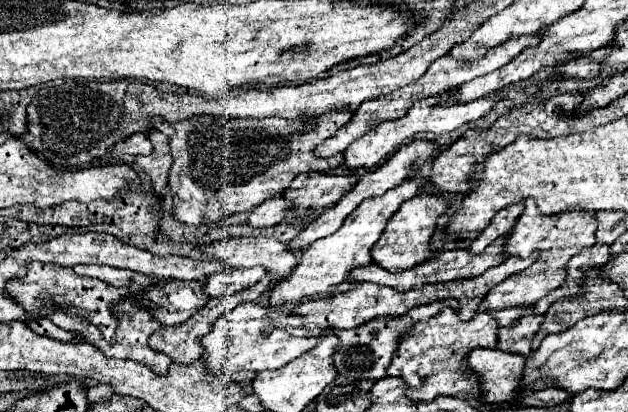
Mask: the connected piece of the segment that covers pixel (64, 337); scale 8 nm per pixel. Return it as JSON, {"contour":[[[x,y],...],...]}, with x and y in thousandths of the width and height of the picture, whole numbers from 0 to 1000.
{"contour":[[[65,772],[65,777],[49,777],[43,782],[43,791],[59,806],[62,816],[75,816],[75,820],[84,820],[84,825],[97,825],[97,830],[113,830],[119,820],[119,811],[107,806],[107,801],[97,801],[94,791],[88,791],[81,777],[75,772]]]}

